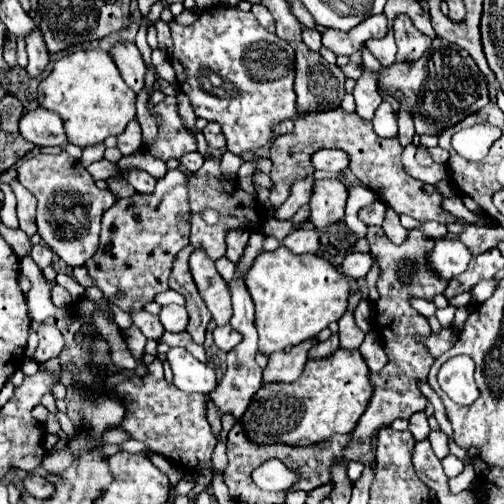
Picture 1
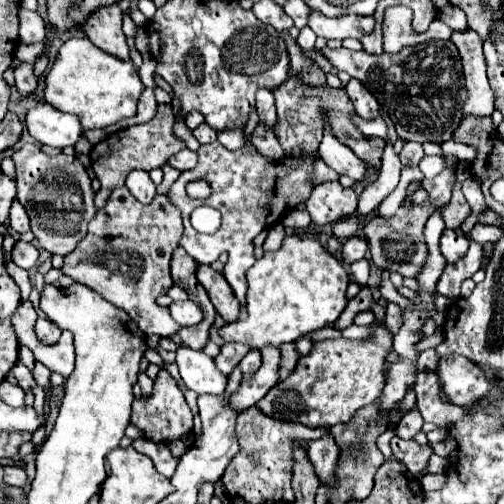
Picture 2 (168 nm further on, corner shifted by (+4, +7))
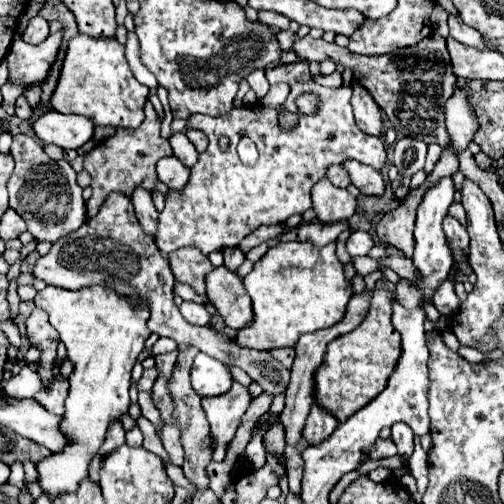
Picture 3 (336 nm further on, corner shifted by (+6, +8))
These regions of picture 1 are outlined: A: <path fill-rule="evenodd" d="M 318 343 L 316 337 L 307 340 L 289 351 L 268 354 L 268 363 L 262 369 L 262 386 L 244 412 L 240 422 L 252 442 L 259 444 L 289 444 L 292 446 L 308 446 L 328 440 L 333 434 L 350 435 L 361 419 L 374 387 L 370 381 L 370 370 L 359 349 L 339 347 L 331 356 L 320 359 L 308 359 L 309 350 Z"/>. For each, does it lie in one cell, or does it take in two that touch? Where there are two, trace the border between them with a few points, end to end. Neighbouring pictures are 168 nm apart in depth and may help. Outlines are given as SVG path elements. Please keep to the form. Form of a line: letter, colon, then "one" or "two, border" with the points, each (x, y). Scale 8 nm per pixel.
A: two, border (308, 359), (303, 364), (302, 371), (297, 379), (290, 382), (262, 383)

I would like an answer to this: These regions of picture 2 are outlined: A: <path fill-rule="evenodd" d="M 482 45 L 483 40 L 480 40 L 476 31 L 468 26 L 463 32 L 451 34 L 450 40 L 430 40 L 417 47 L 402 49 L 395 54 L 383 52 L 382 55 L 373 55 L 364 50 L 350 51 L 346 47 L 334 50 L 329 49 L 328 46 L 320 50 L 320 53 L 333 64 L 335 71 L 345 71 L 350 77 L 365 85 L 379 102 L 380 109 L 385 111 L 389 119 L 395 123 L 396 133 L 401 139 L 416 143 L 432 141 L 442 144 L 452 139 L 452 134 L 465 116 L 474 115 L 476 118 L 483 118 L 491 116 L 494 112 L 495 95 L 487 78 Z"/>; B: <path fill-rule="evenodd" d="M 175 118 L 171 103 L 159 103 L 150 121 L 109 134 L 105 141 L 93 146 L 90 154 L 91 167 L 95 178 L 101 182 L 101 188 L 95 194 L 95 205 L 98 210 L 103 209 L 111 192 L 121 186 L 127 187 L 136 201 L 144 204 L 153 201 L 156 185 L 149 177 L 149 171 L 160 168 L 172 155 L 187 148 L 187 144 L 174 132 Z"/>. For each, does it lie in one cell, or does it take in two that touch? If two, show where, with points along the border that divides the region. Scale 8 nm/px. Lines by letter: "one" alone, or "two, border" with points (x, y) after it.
A: two, border (450, 39), (460, 56), (463, 84), (467, 91), (467, 98), (461, 109), (462, 117)
B: two, border (148, 172), (134, 168), (126, 175), (125, 185)

